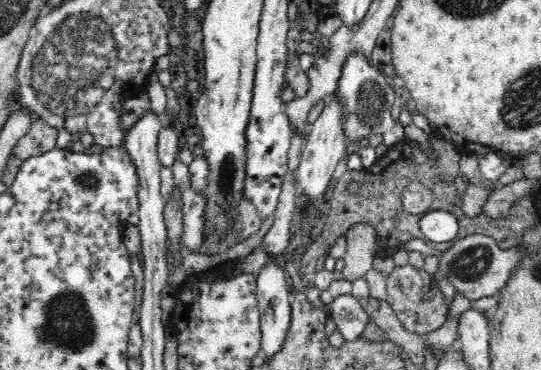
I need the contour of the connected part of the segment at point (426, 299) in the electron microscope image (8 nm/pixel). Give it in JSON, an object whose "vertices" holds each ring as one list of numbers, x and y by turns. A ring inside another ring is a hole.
{"vertices":[[407,264,395,266,386,280,386,301,394,310,401,324,412,333,427,335,431,331,440,329,447,320,449,307,435,283,435,277,426,272,424,268,415,268]]}

